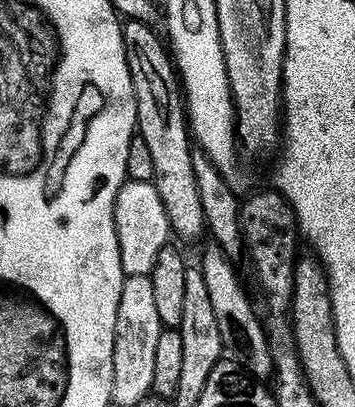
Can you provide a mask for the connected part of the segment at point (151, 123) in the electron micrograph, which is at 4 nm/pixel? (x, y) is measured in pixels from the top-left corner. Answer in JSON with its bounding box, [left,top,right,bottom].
[122,19,206,240]

